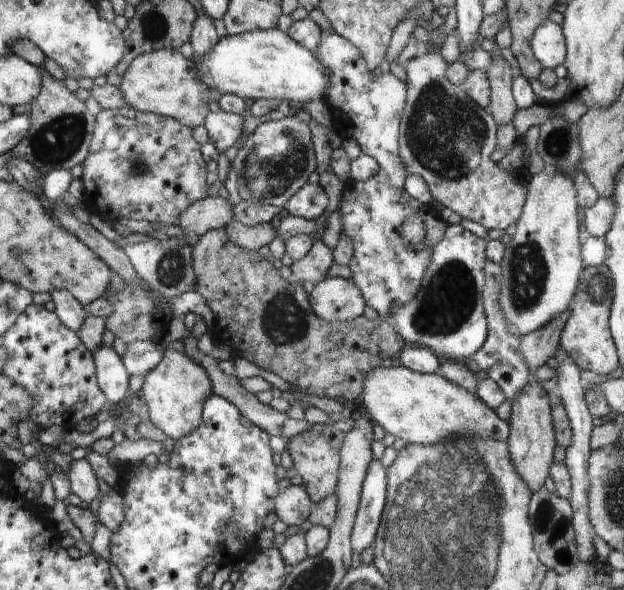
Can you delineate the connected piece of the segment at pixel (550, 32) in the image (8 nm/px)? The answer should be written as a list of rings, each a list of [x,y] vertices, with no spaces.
[[[548,21],[540,25],[532,39],[533,52],[544,69],[564,65],[567,49],[562,26]]]

